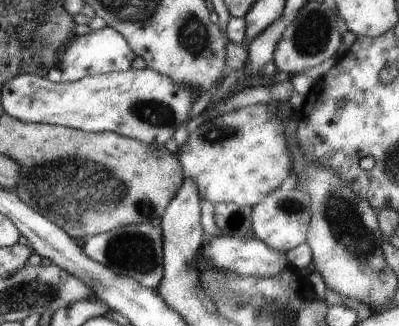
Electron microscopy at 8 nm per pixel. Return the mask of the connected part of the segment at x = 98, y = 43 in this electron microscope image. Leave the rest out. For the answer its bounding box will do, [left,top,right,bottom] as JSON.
[57,27,136,82]

